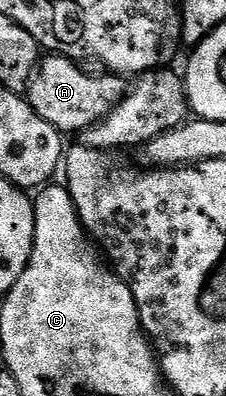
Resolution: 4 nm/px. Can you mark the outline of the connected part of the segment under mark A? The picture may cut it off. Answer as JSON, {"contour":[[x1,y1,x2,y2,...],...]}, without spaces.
{"contour":[[47,54,39,61,31,83,27,85,25,99,61,134,78,134,84,129,103,120,117,102,127,95,128,81,119,74,103,74,107,76,90,76,82,72,80,65,69,56]]}

